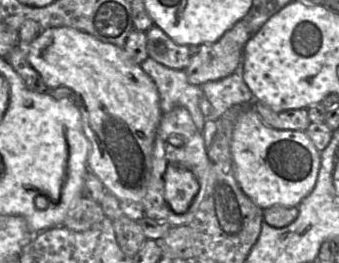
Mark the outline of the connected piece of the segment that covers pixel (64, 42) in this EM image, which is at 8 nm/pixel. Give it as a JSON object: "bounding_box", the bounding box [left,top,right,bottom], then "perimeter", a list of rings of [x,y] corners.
{"bounding_box":[26,27,164,220],"perimeter":[[[70,27],[44,29],[27,46],[26,51],[29,63],[49,89],[68,87],[79,97],[83,132],[89,141],[89,171],[101,180],[107,192],[124,204],[124,214],[136,220],[143,217],[141,202],[151,180],[154,142],[164,114],[160,106],[160,94],[153,79],[140,65],[130,60],[124,48]]]}

